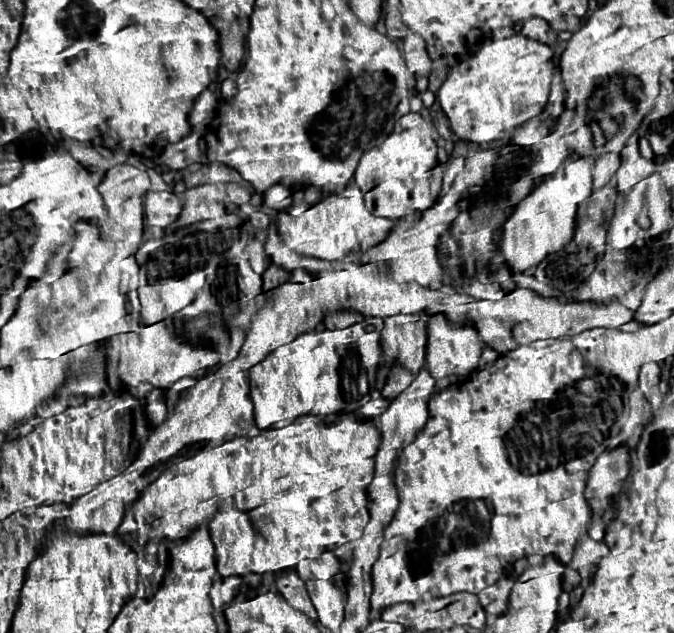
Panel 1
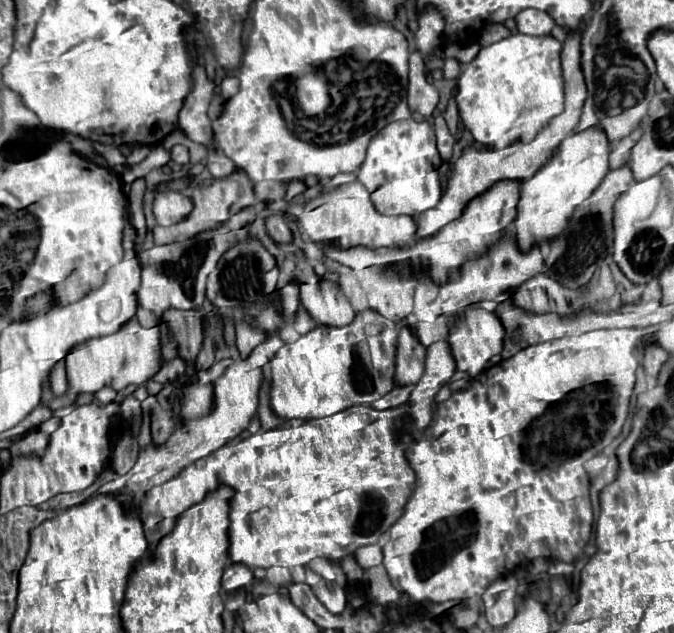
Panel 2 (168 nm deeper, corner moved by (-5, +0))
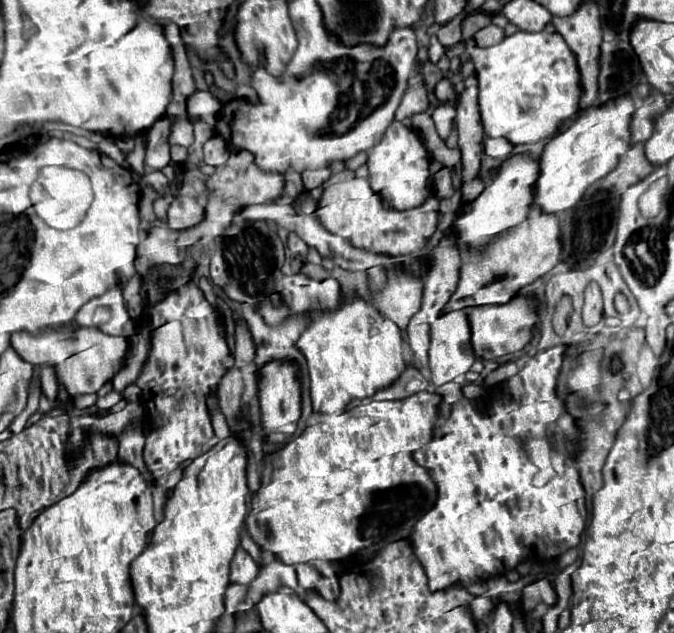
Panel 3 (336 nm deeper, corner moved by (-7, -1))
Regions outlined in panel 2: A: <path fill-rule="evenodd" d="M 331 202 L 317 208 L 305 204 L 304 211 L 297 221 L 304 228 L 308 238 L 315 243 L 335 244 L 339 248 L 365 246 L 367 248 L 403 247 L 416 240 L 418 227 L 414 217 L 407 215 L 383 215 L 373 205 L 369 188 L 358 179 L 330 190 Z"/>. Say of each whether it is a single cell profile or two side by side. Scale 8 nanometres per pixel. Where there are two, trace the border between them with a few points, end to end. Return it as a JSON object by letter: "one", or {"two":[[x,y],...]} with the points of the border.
{"A":"one"}

